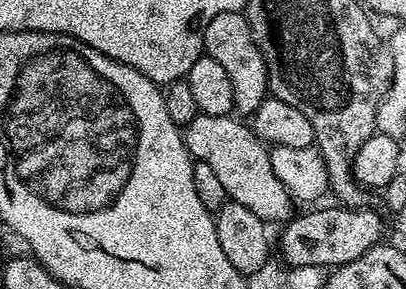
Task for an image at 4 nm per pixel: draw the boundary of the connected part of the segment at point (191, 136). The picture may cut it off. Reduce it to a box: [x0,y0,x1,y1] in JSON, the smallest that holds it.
[183,113,294,223]

